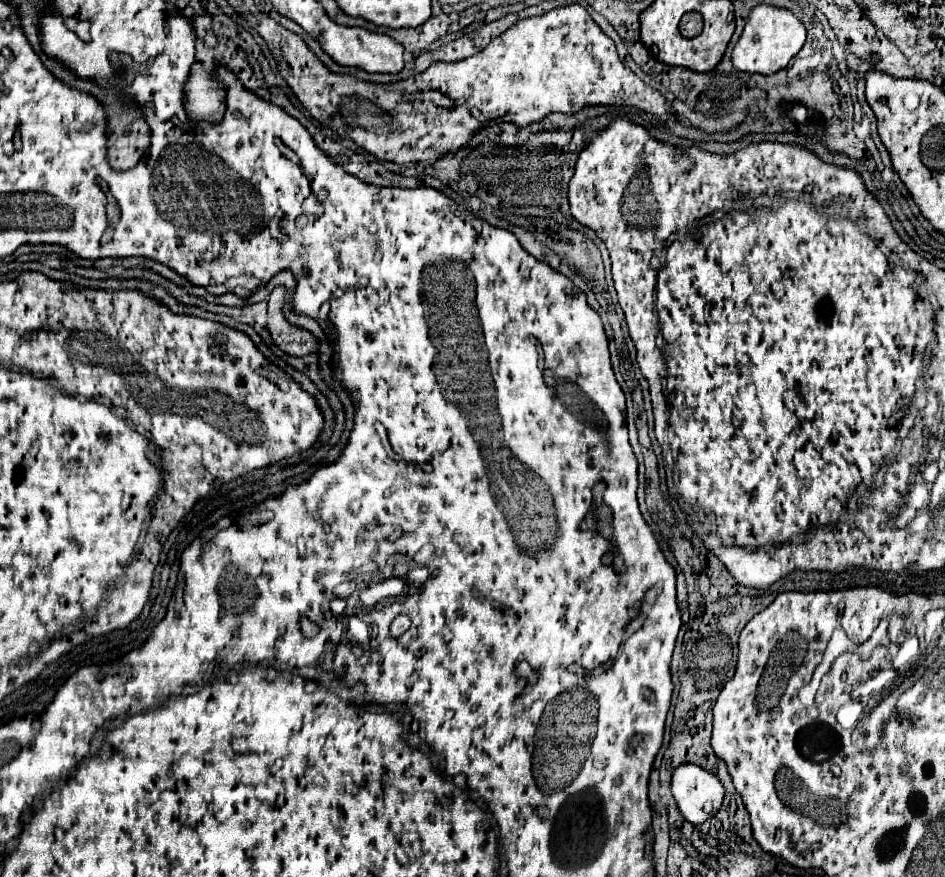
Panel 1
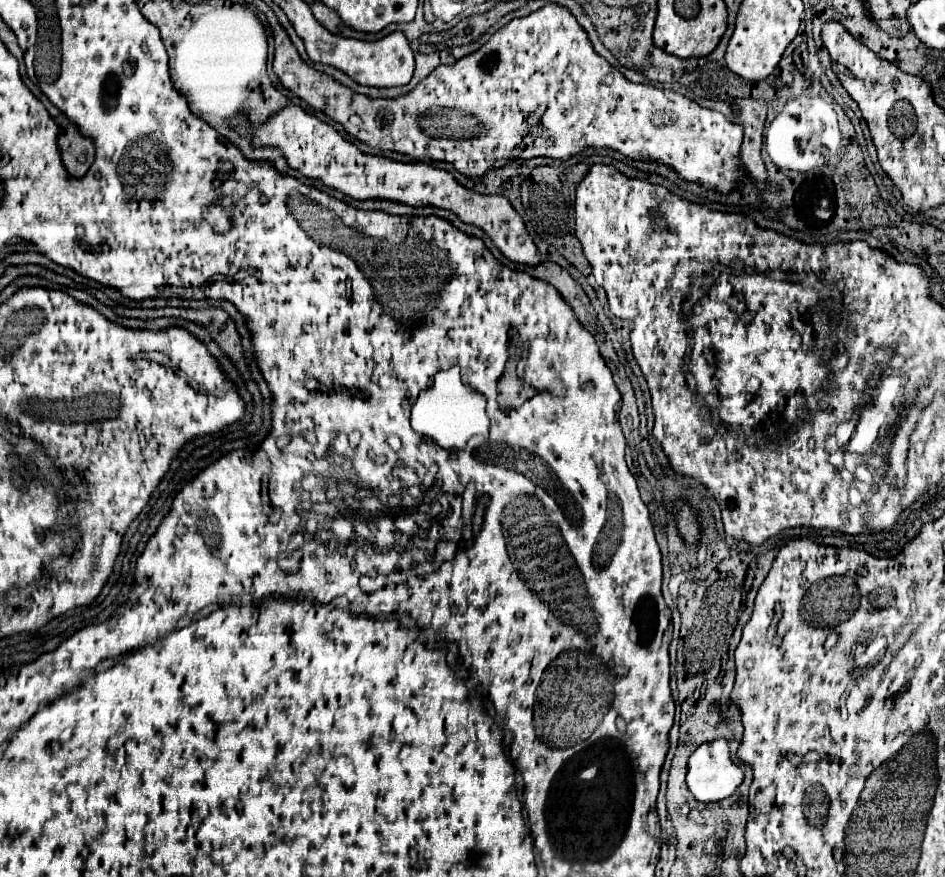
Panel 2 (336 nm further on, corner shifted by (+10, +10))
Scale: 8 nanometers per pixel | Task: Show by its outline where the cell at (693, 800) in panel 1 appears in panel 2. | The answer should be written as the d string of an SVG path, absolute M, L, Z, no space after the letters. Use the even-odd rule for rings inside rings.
M725 738L701 744L689 758L689 768L687 768L687 786L691 794L701 800L701 802L719 802L723 798L729 798L737 786L743 782L745 770L737 766L729 754L729 744Z

